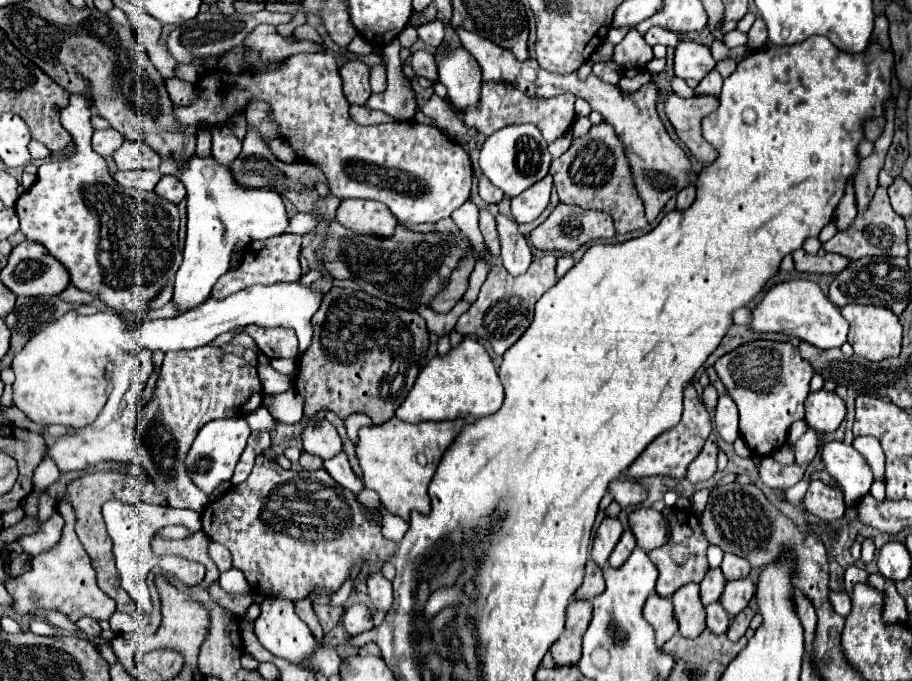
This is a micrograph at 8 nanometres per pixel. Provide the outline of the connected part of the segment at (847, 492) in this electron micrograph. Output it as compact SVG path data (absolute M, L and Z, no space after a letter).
M830 442L822 450L824 466L832 478L842 486L846 504L852 504L856 498L868 494L874 478L866 458L850 444Z

